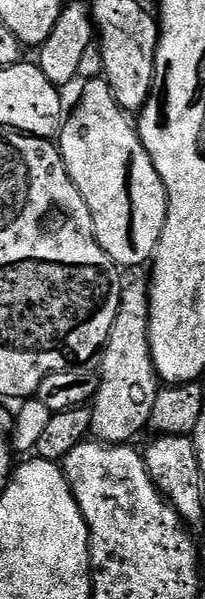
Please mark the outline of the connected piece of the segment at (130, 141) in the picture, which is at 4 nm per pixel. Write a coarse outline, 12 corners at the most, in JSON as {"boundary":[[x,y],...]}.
{"boundary":[[109,82],[59,150],[118,268],[150,262],[167,193]]}

